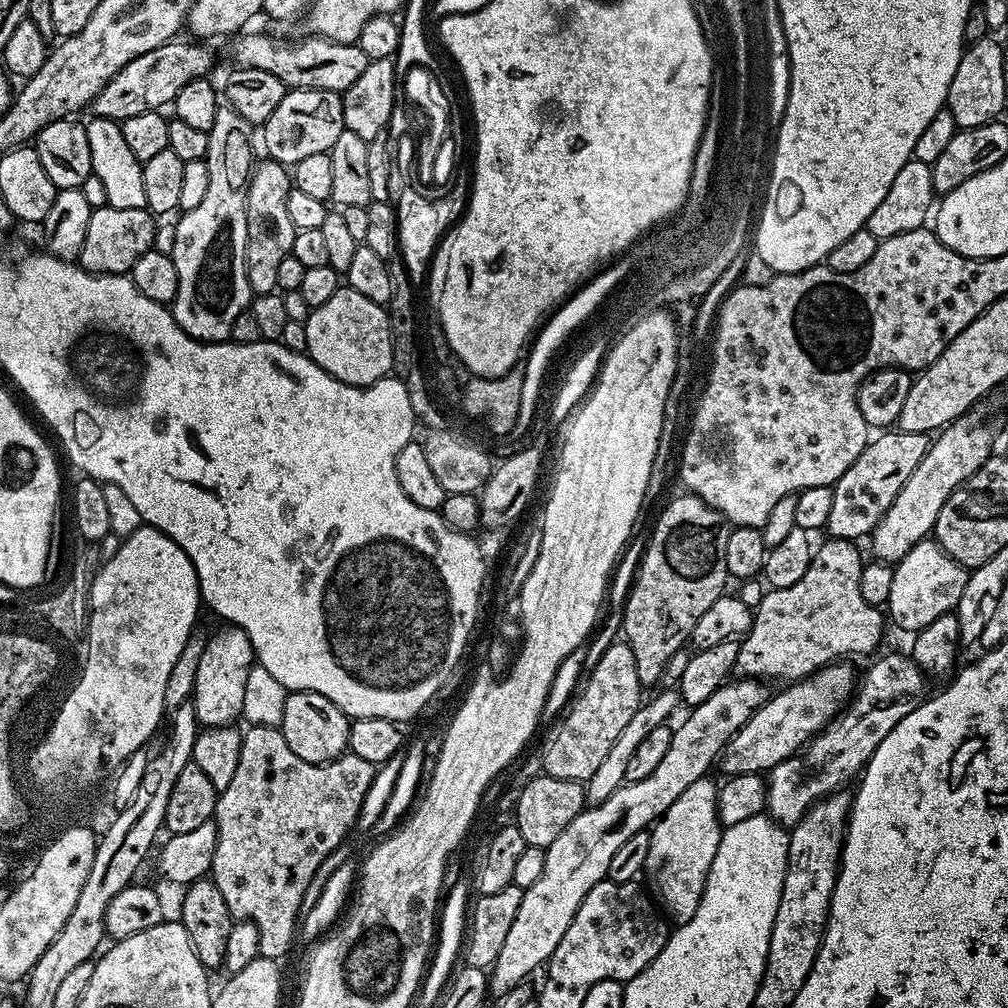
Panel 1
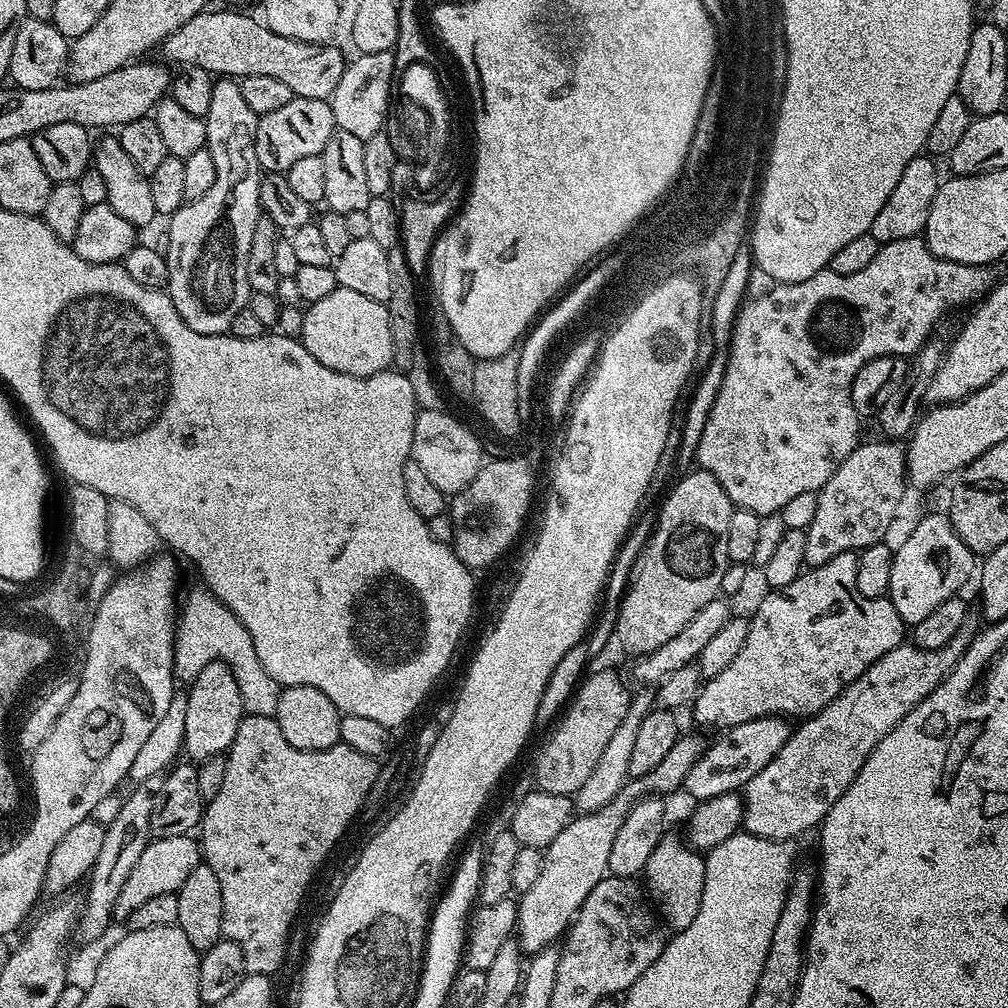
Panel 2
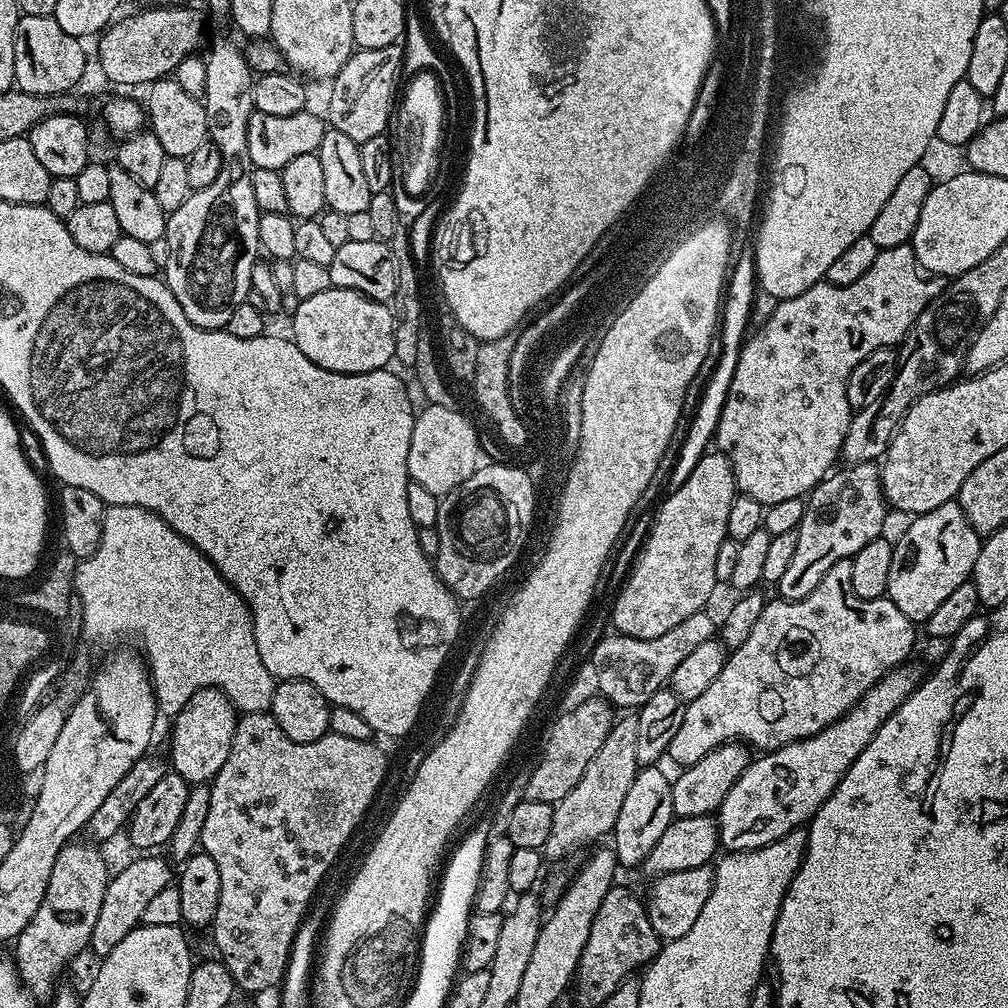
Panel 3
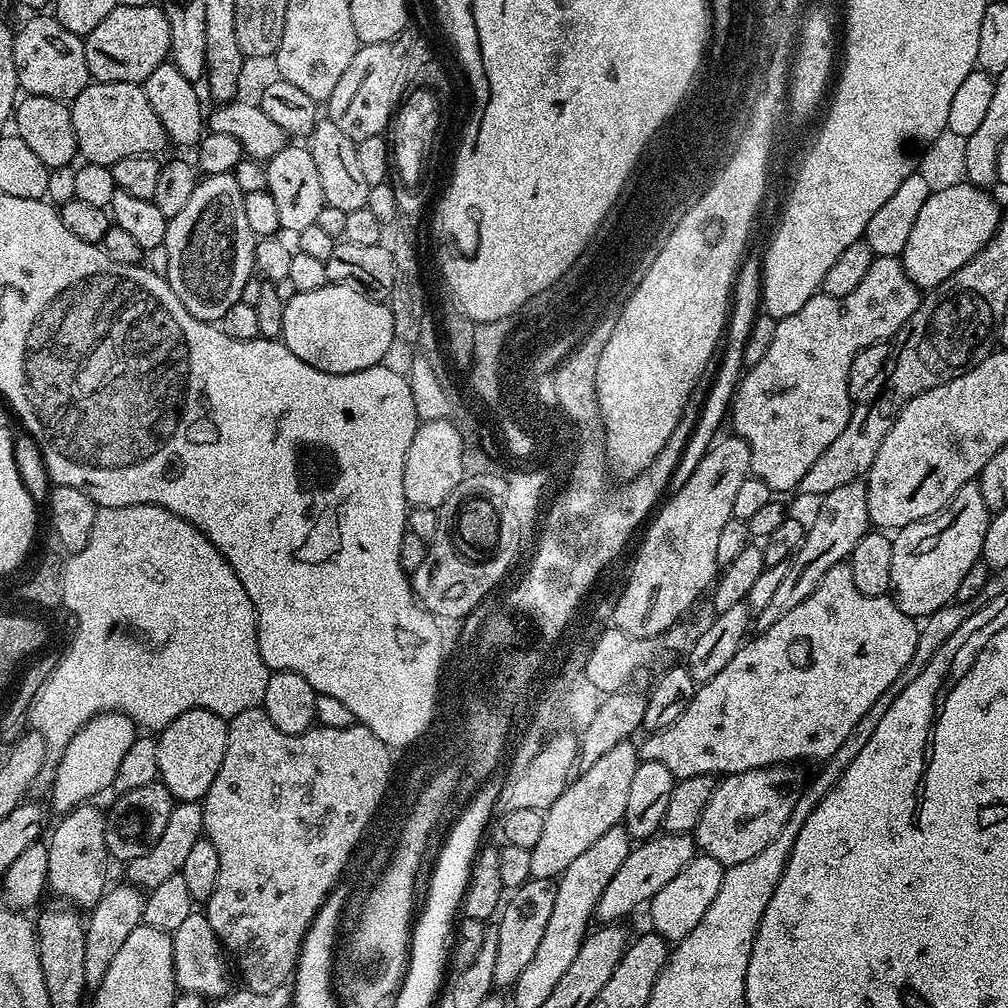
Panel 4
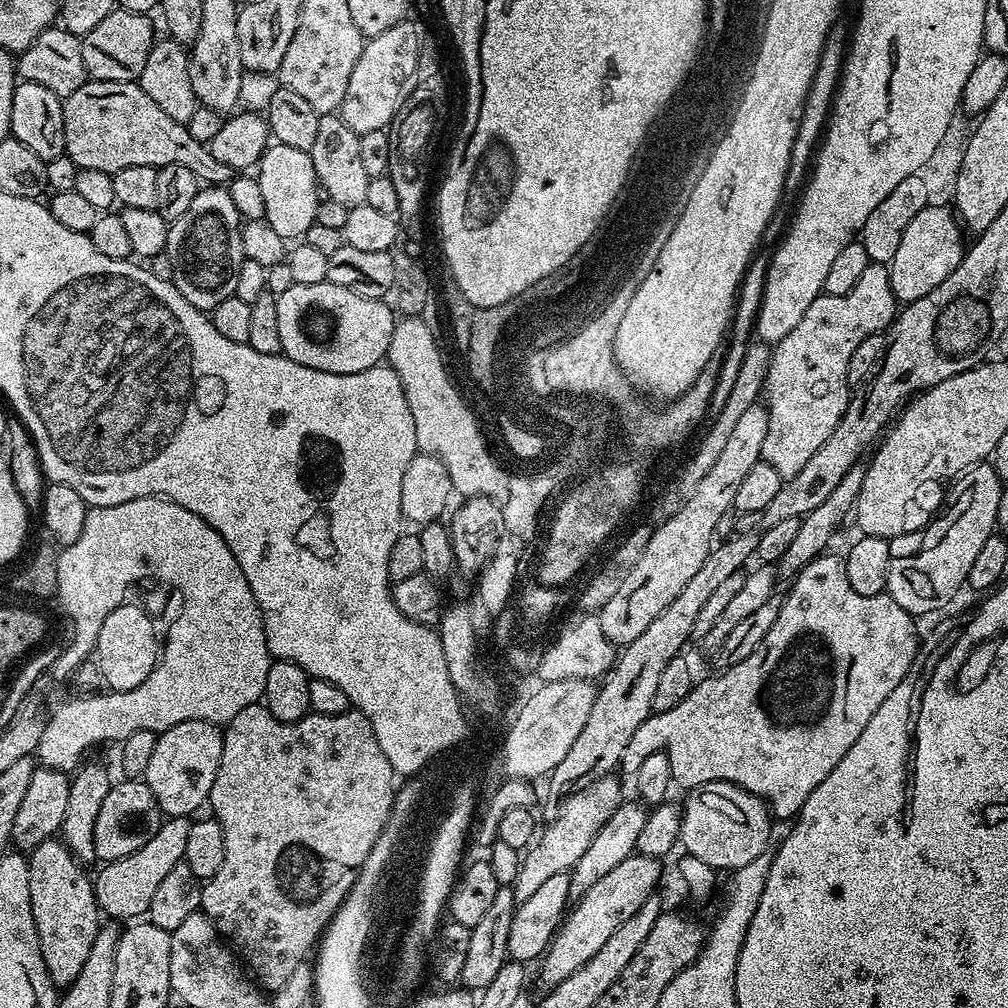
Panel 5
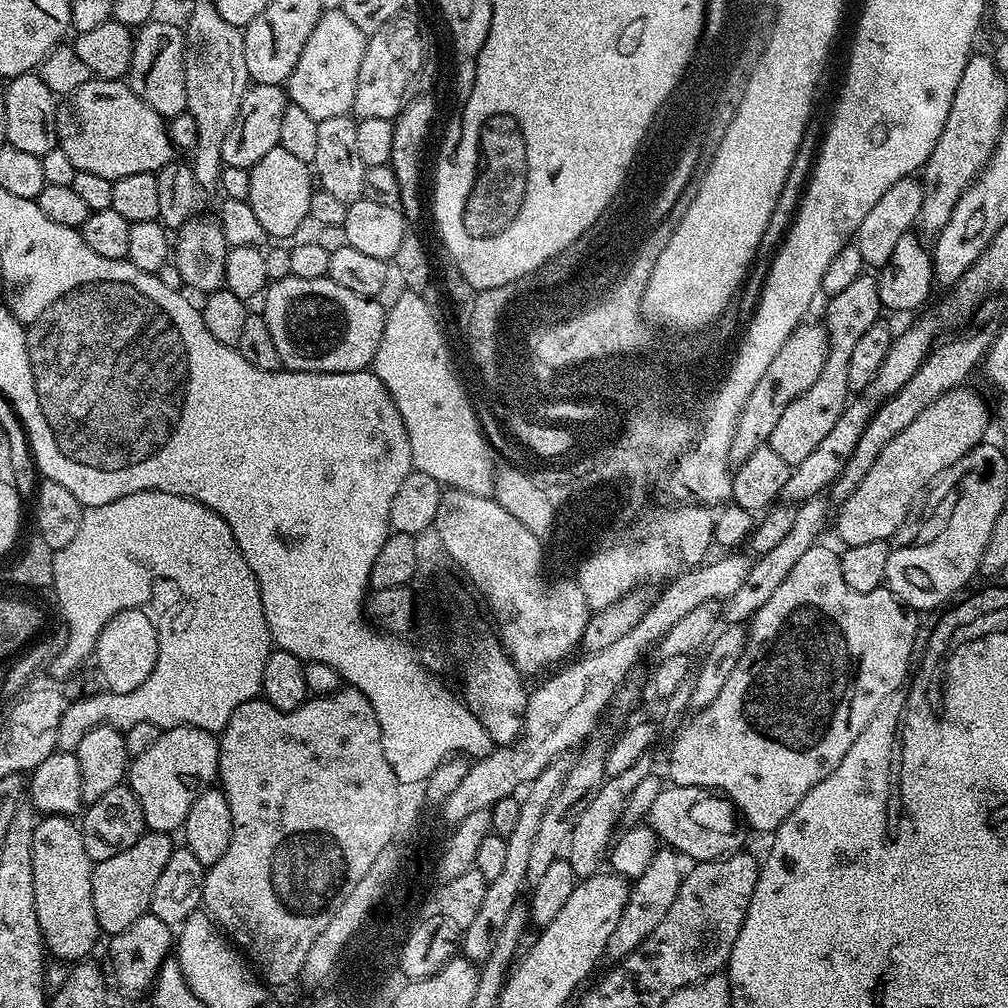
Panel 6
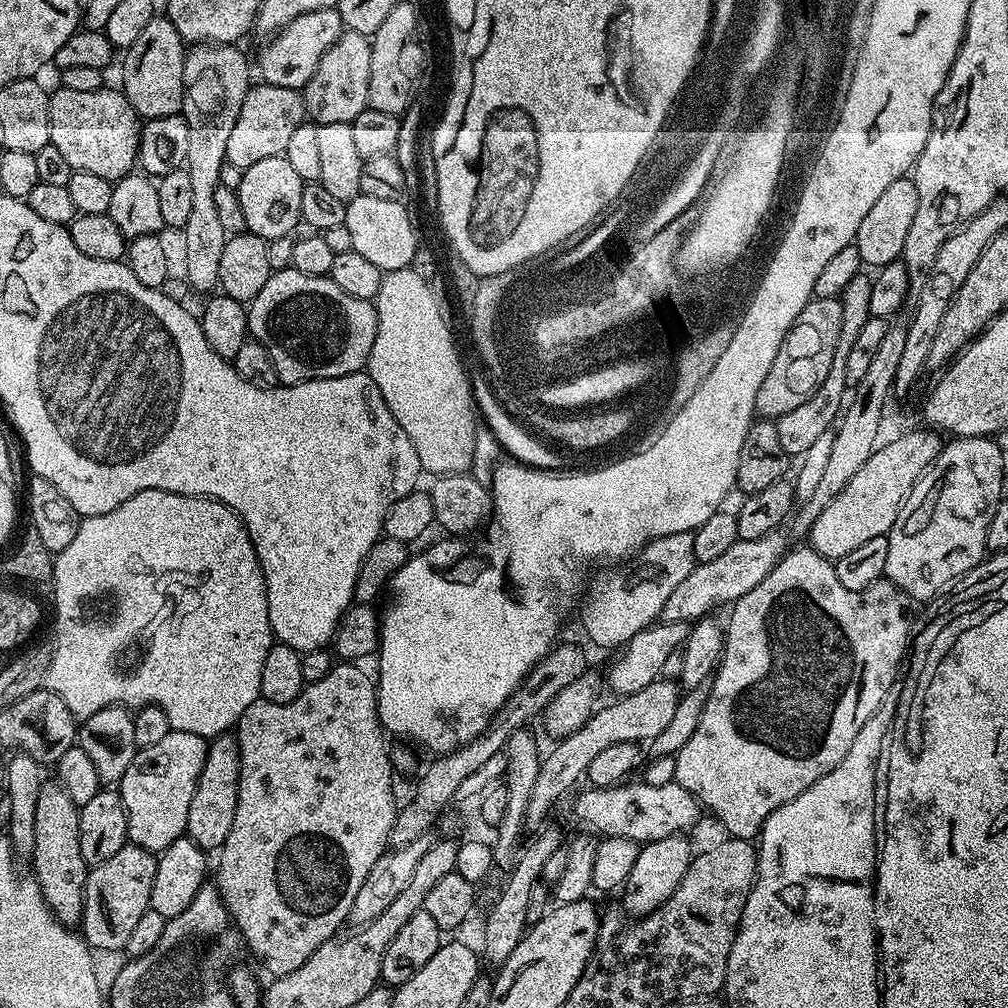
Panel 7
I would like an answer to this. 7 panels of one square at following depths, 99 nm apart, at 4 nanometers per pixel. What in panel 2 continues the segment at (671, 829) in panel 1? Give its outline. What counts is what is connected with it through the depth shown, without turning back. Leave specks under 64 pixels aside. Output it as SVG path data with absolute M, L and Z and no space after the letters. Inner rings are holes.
M671 834L665 835L660 844L654 847L642 873L646 881L646 892L658 913L659 919L672 930L690 926L698 914L698 906L702 906L704 893L704 856L693 850L683 839L675 840Z

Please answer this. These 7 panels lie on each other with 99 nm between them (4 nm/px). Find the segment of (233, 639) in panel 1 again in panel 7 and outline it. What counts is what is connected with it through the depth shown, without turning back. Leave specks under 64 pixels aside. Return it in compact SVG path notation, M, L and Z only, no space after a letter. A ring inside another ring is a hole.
M168 732L155 746L137 751L134 762L122 774L118 791L126 810L128 839L147 852L159 854L188 831L190 798L198 786L206 762L209 741L198 734Z

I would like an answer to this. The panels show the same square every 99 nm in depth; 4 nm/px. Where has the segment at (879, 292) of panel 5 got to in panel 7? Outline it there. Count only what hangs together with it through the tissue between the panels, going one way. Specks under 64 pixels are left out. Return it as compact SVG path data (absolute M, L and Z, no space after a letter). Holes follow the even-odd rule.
M861 274L853 278L850 281L850 286L846 286L846 290L838 297L842 306L842 334L840 335L840 344L834 350L834 362L830 366L830 374L826 378L826 382L822 382L822 386L816 389L815 394L806 402L802 402L802 406L790 410L790 414L776 420L776 429L778 430L778 439L782 441L782 450L786 450L786 454L790 458L803 457L804 452L810 450L811 444L820 435L829 432L841 415L842 401L846 396L844 383L846 354L850 354L850 346L854 346L854 338L858 338L858 333L862 331L862 326L866 326L870 316L871 289L872 276ZM840 399L842 399L841 404Z

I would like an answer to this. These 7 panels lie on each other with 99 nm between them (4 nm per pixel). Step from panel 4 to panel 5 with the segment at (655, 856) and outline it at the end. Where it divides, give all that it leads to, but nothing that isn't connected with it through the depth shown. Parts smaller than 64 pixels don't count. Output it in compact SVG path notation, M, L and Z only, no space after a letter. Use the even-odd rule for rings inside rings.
M633 854L626 858L626 862L614 866L610 874L602 874L602 878L598 878L598 882L594 882L586 894L579 896L539 961L540 980L544 986L562 982L562 978L568 978L574 970L578 970L578 966L594 958L594 954L598 954L598 950L602 950L602 945L610 939L610 934L614 934L614 930L618 930L626 918L642 910L642 902L646 902L646 898L657 891L660 864L657 857Z

